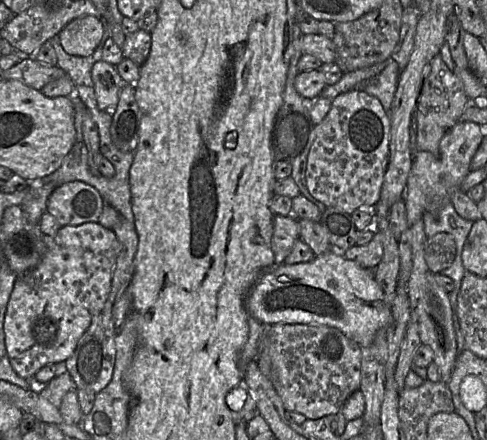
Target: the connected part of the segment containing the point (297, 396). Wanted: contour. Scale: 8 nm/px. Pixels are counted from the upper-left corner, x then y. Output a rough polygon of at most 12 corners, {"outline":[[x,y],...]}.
{"outline":[[273,324],[259,353],[284,409],[316,420],[360,390],[336,328]]}

